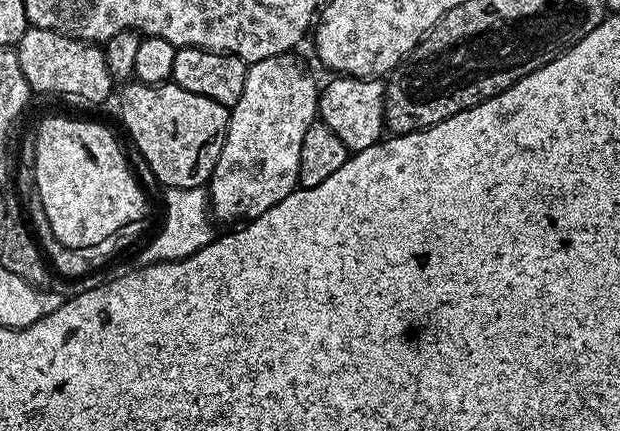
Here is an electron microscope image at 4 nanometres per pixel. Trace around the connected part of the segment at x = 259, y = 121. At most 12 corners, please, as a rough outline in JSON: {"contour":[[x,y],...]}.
{"contour":[[278,54],[248,65],[209,183],[239,224],[299,186],[320,87]]}

